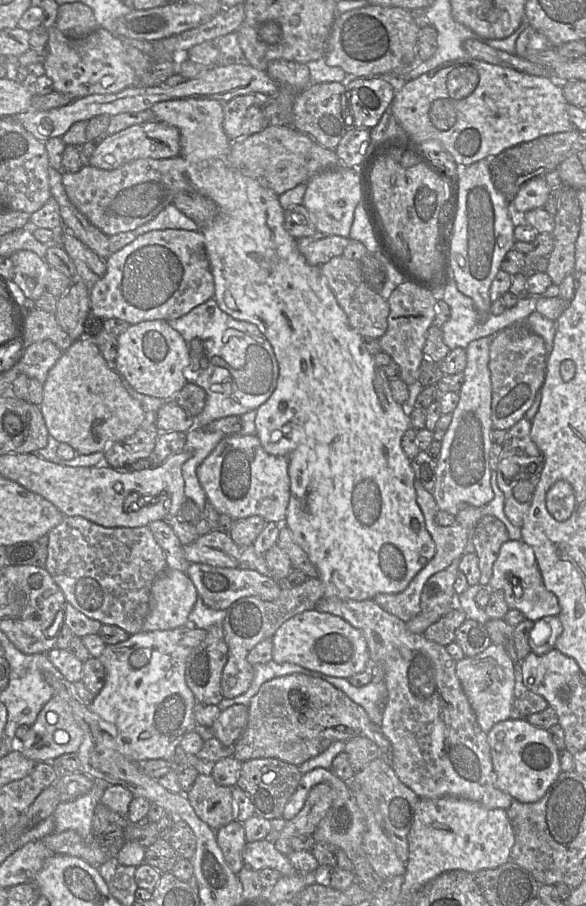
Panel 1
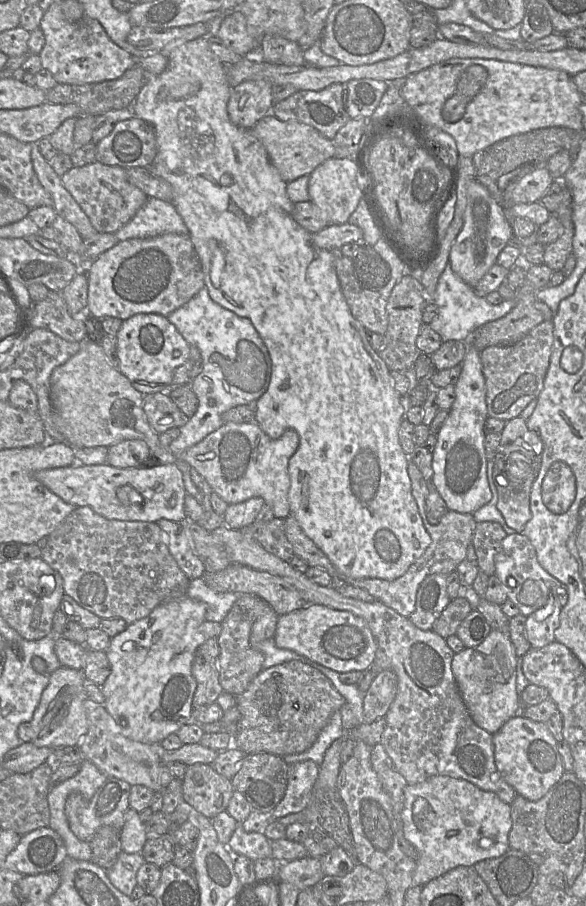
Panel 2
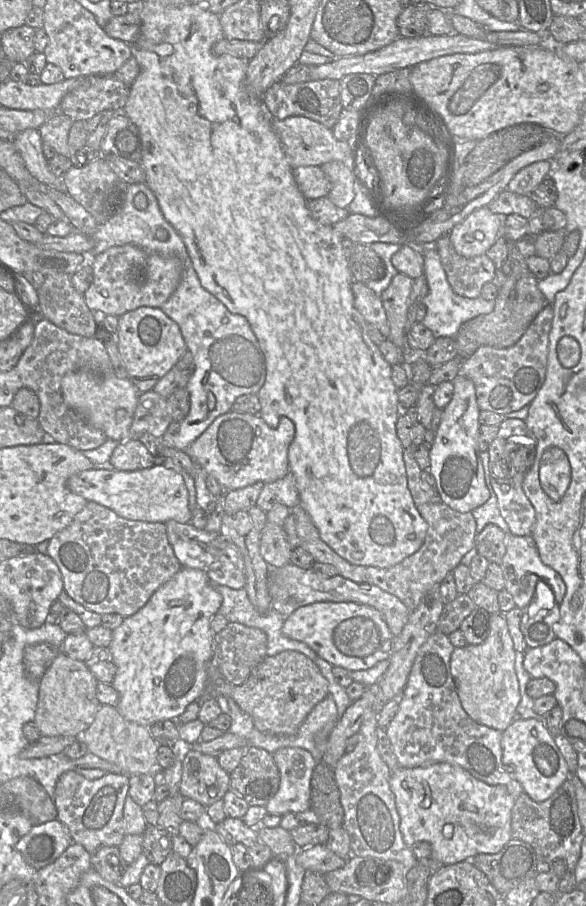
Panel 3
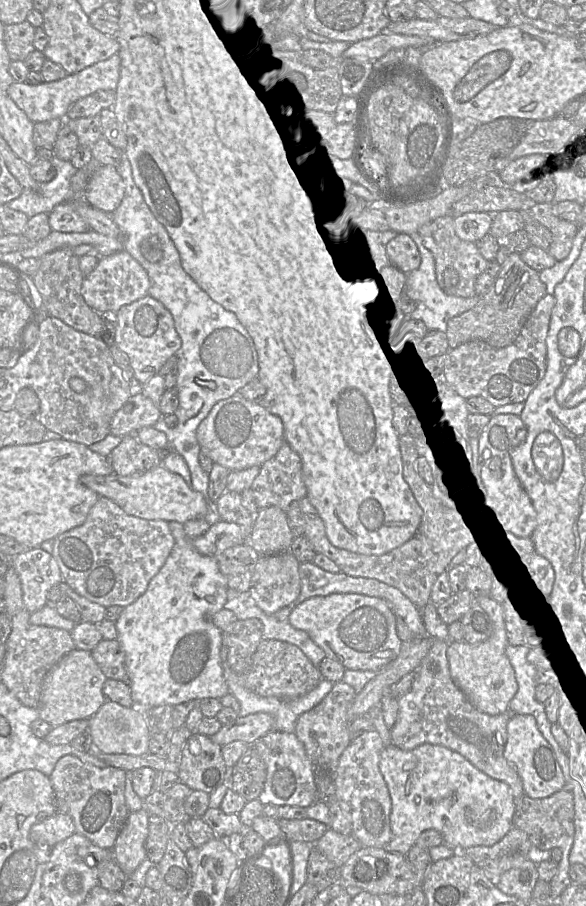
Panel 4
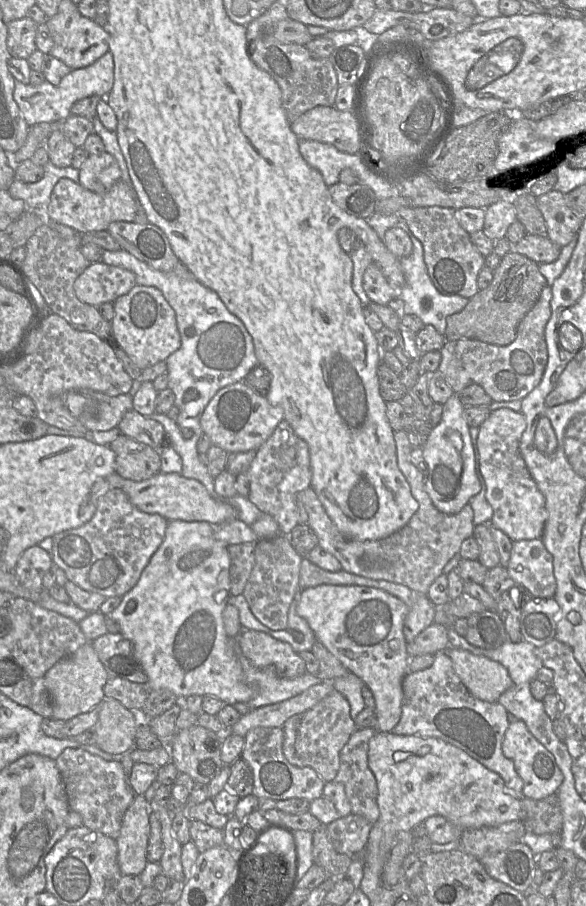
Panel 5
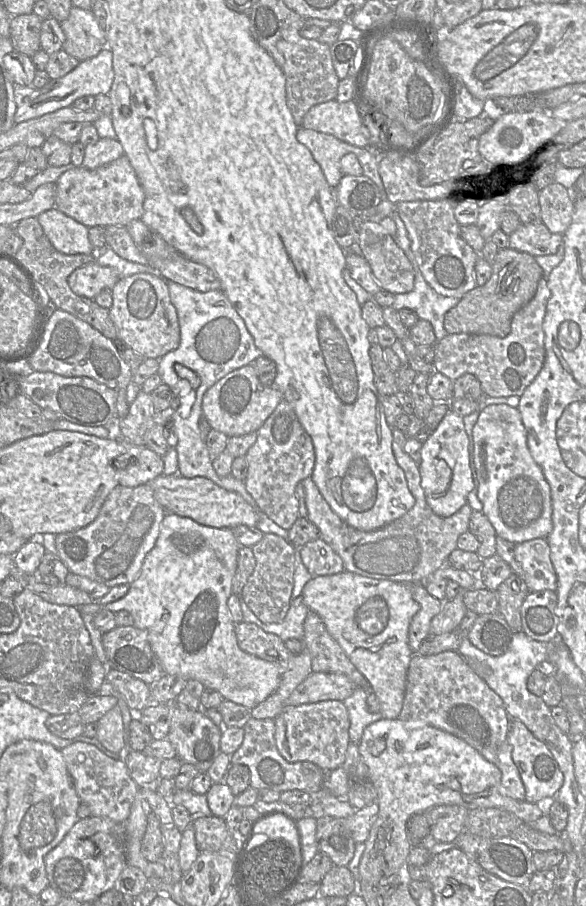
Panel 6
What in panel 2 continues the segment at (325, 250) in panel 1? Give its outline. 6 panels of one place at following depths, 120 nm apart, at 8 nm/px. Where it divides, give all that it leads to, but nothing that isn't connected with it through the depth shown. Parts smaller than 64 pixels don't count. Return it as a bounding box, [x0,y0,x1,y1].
[312,222,363,251]

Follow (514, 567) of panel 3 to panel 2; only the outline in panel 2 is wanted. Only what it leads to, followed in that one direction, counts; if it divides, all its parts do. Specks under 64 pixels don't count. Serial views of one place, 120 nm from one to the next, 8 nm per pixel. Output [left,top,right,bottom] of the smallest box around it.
[495,533,568,618]

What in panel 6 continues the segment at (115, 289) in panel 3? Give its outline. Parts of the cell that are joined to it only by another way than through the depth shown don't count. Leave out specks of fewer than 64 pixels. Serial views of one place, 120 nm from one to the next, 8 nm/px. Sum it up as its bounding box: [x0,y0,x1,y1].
[68,263,120,299]

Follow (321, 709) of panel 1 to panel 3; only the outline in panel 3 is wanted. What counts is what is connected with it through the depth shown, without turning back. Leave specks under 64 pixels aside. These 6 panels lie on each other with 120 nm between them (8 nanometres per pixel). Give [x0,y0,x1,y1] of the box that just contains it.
[214,650,328,735]

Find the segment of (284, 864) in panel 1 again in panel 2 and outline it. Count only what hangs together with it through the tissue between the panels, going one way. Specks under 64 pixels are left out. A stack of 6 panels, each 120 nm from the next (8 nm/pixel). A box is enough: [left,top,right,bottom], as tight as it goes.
[227,824,272,861]

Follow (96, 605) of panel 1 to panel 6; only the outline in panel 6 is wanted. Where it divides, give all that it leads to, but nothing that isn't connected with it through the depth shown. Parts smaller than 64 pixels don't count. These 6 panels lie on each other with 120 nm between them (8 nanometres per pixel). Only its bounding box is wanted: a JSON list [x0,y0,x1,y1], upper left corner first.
[56,484,166,588]

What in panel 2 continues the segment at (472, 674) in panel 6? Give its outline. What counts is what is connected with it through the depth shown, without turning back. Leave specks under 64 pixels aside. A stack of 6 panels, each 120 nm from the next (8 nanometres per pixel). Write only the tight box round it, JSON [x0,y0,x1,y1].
[212,525,517,804]

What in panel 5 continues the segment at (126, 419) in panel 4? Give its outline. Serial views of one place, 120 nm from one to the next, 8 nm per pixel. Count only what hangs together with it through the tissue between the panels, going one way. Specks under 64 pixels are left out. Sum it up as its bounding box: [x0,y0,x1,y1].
[66,390,133,431]

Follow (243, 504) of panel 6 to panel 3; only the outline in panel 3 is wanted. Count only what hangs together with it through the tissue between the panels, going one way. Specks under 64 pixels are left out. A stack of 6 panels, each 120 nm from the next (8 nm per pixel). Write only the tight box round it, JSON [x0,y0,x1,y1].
[67,464,193,523]

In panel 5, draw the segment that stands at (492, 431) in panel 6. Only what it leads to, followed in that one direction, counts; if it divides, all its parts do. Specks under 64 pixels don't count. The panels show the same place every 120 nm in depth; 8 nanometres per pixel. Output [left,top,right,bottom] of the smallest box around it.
[477,408,547,541]

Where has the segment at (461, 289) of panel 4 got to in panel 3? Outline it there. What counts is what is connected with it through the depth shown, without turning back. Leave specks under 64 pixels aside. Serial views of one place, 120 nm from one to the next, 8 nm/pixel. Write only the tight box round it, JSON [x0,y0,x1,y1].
[435,234,497,297]

